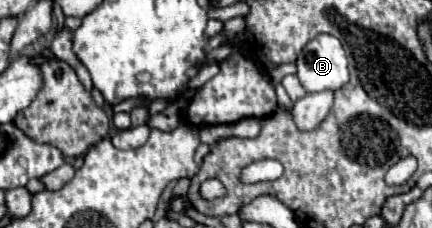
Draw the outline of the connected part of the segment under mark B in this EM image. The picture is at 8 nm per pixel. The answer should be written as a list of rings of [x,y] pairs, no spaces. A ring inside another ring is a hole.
[[[318,34],[300,52],[298,78],[306,92],[340,90],[348,82],[348,60],[340,40],[332,34]]]

